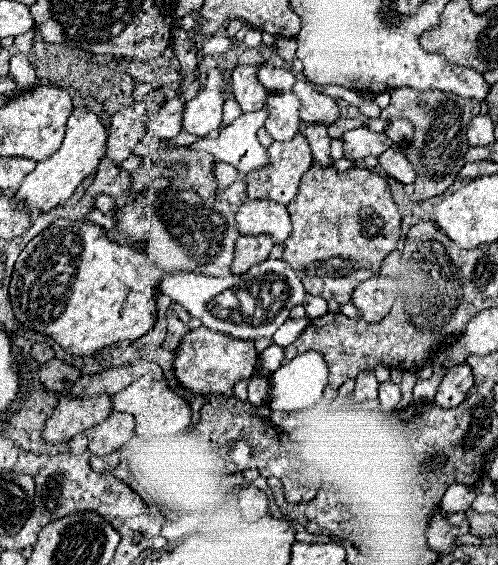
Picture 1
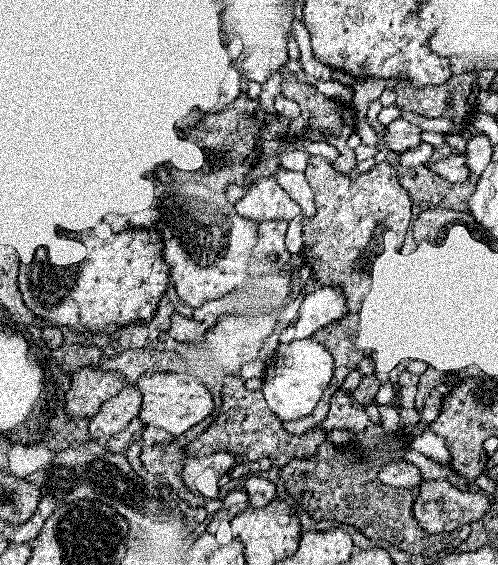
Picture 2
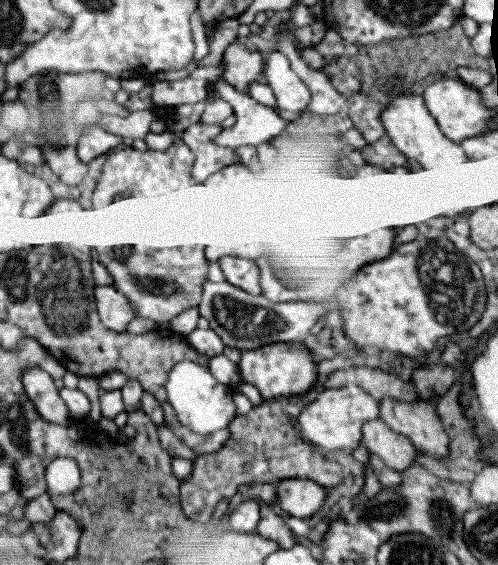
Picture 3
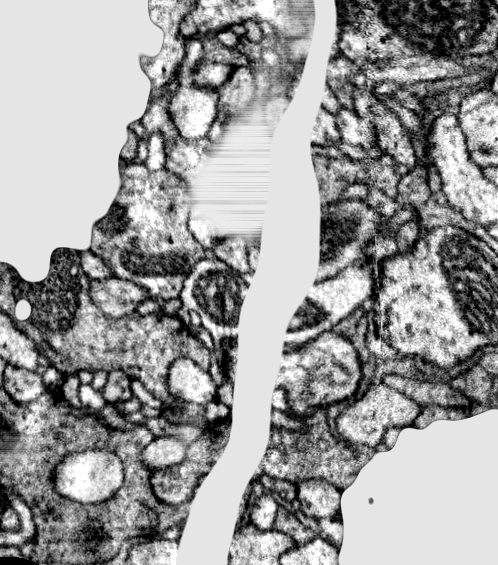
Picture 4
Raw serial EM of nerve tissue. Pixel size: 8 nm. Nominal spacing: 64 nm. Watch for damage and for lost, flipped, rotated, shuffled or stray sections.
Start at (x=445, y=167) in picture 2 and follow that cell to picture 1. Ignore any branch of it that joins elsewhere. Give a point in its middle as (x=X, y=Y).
(x=471, y=171)

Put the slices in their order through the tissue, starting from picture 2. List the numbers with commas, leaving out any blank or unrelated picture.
2, 3, 1, 4

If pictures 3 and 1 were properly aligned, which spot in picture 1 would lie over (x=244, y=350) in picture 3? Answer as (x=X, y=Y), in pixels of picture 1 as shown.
(x=254, y=334)

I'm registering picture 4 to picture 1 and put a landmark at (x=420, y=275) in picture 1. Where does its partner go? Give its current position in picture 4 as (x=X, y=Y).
(x=55, y=271)

